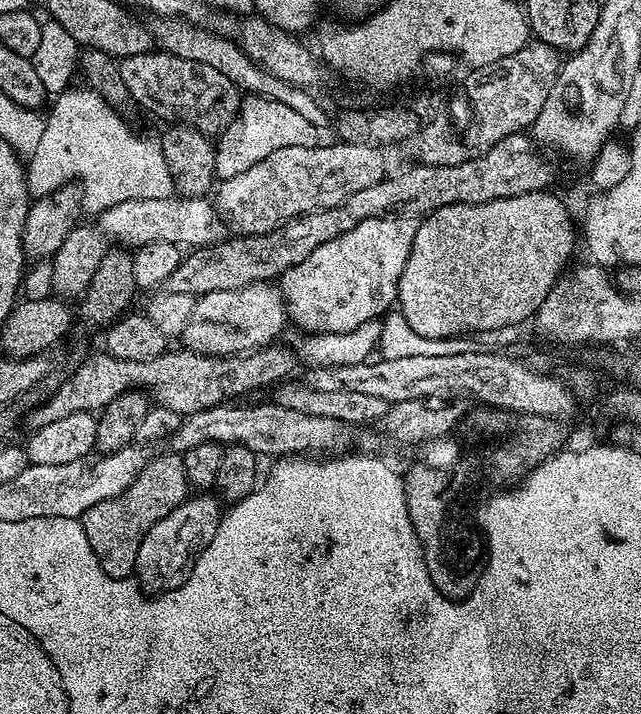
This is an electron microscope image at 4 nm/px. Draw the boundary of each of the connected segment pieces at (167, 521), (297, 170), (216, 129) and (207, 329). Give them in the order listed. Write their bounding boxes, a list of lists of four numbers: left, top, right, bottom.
[[135,499,211,594],[214,143,384,236],[119,50,242,136],[182,283,289,356]]

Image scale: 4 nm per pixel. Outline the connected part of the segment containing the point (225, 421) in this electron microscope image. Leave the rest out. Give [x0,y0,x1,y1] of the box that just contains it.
[166,402,357,458]

